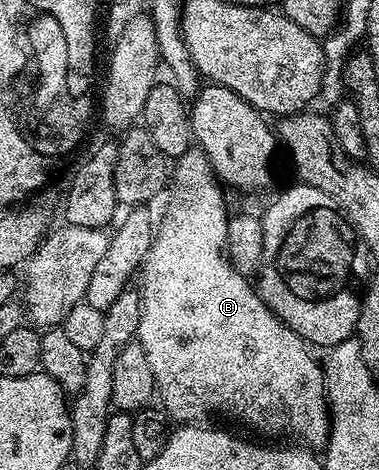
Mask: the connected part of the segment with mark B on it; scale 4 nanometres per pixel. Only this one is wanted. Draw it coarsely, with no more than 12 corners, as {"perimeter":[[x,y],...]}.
{"perimeter":[[173,167],[137,342],[162,410],[326,448],[324,368],[230,263],[224,188]]}

